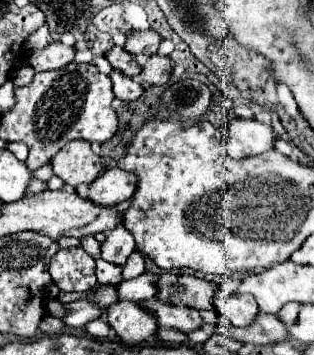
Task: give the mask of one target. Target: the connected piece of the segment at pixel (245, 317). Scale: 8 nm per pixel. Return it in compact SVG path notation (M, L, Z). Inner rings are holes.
M218 289L214 295L214 305L234 327L250 325L258 313L256 299L248 293L220 293Z

